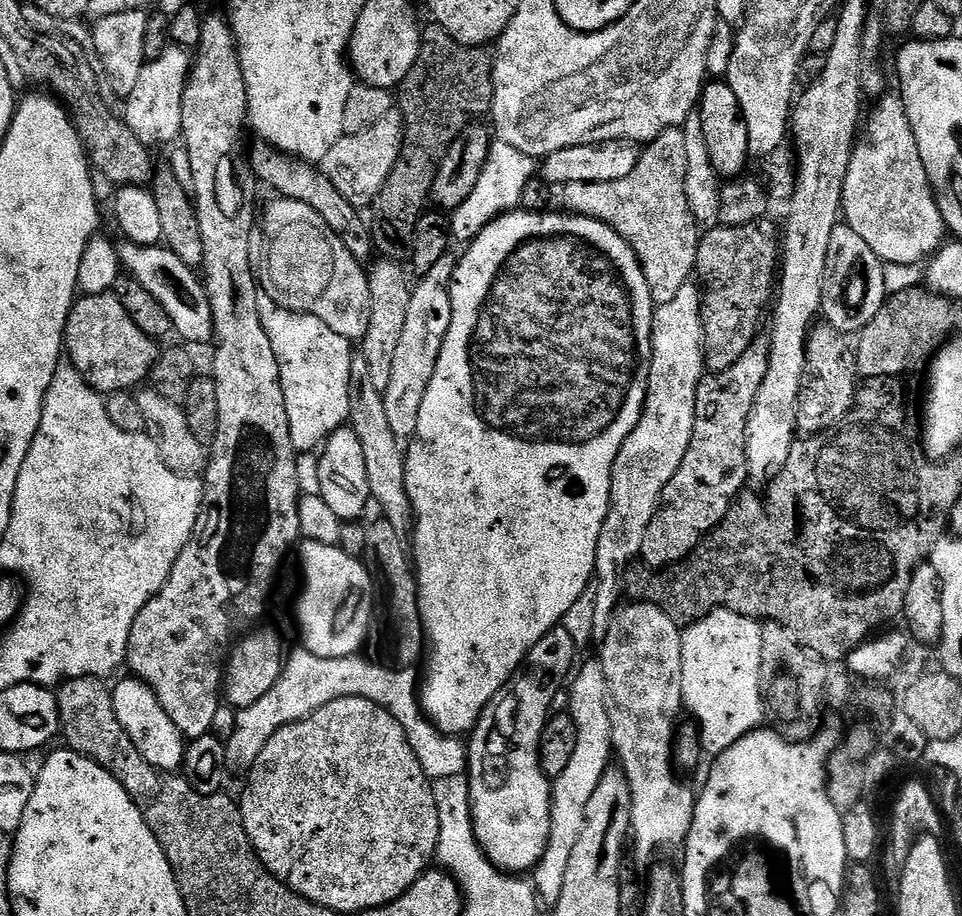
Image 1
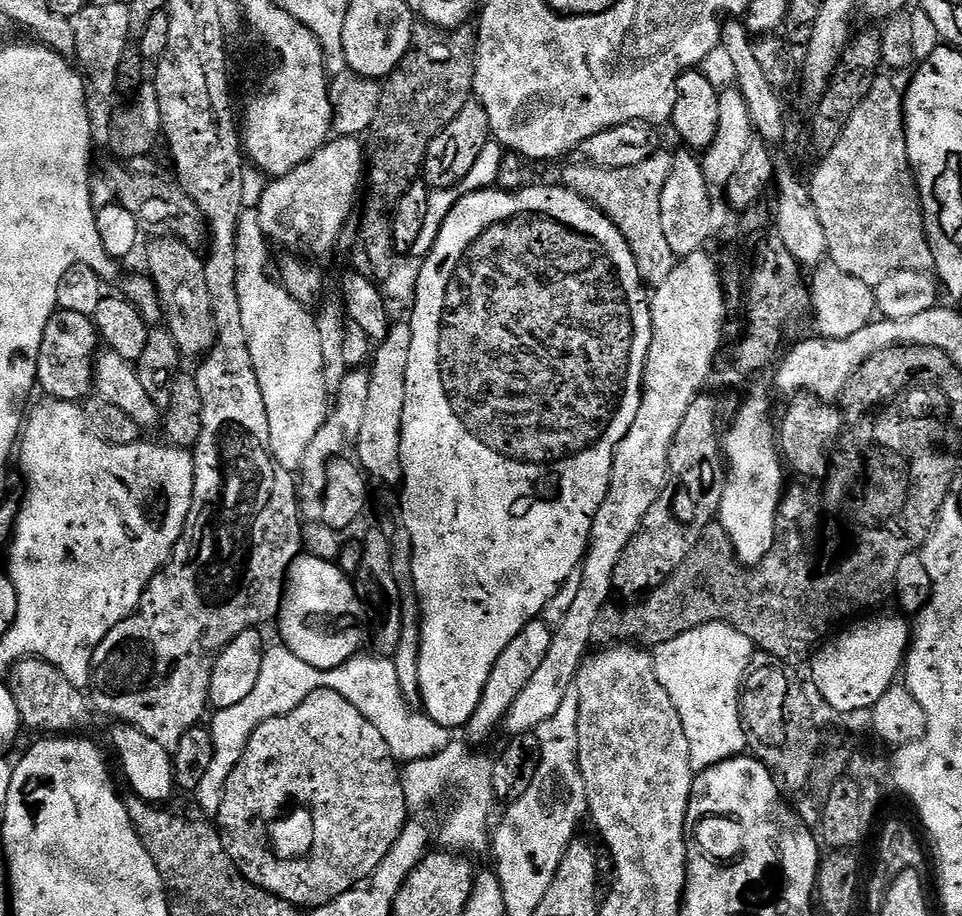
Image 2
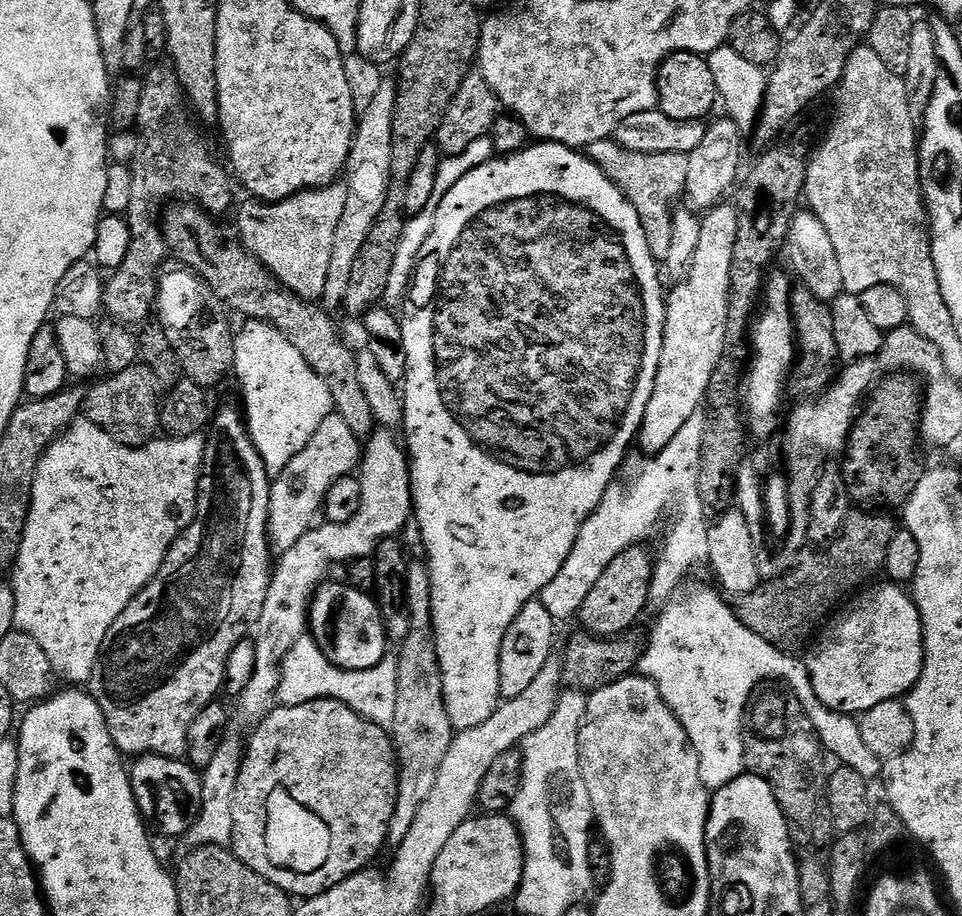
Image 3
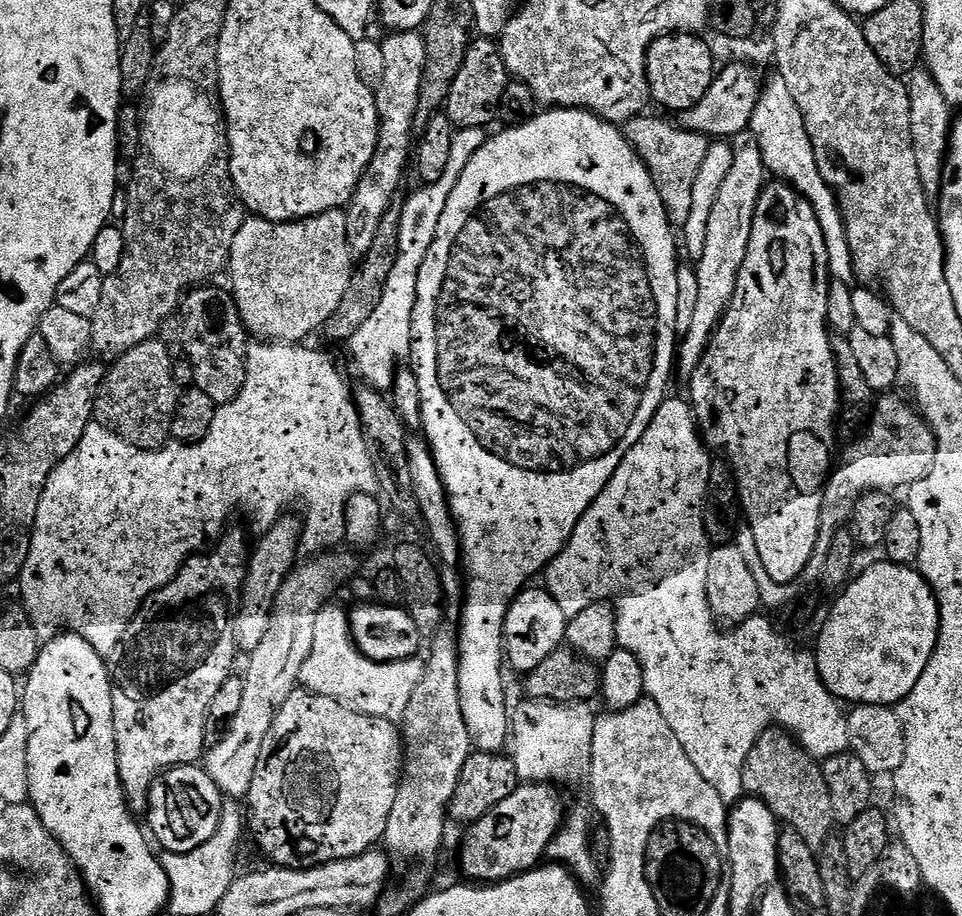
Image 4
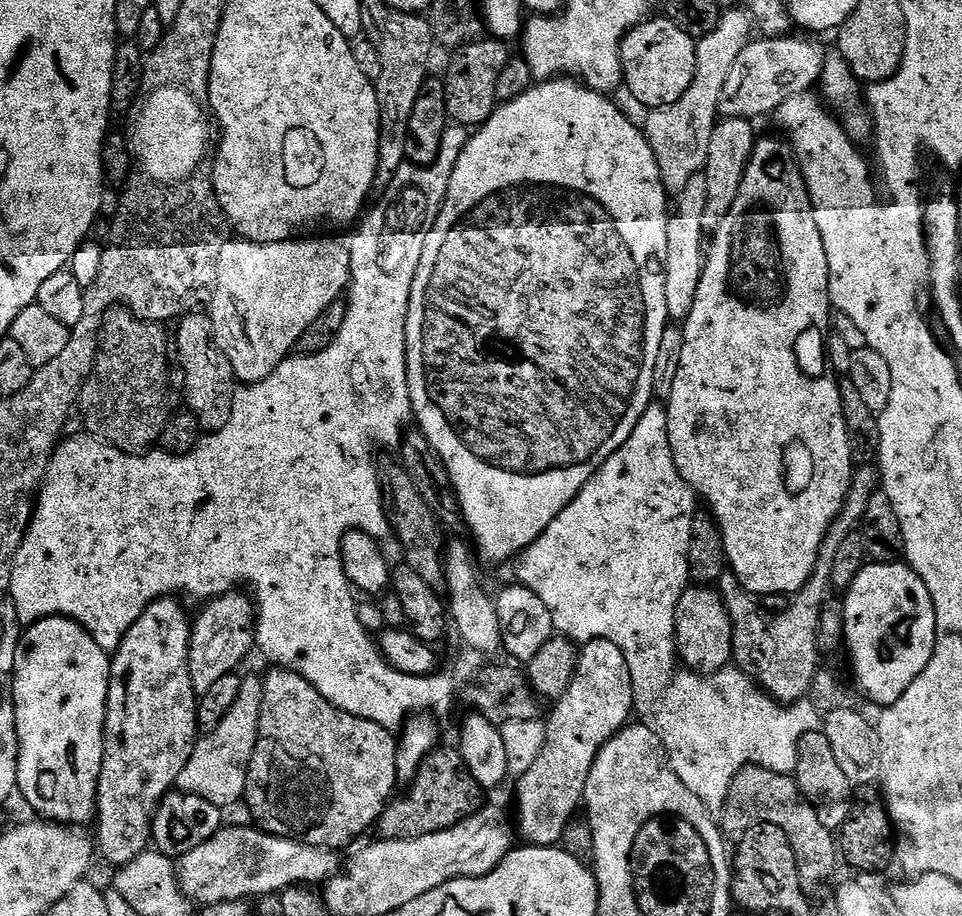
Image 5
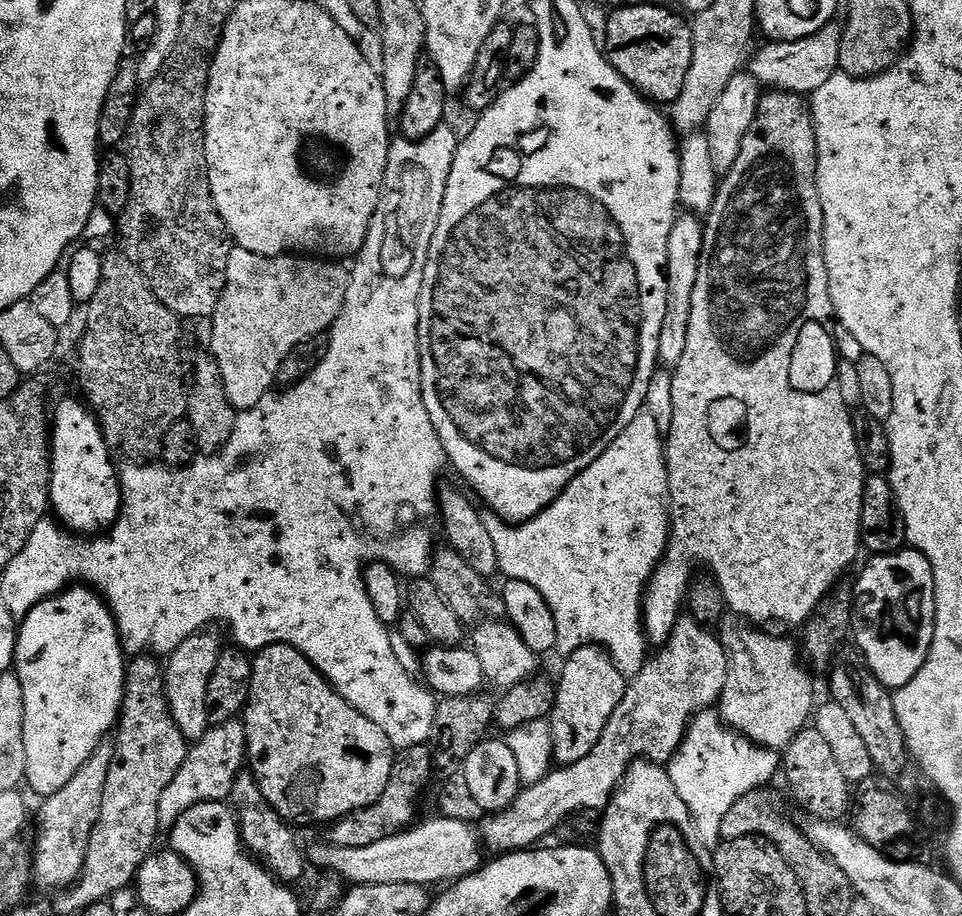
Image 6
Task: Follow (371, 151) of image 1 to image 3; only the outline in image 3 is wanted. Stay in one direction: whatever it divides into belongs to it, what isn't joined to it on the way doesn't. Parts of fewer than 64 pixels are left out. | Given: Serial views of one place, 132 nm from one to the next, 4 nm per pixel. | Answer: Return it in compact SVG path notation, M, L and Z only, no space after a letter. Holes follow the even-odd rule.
M337 182L324 188L308 188L285 200L244 204L238 223L240 239L295 296L319 301L326 290L334 232L346 207L346 198L346 183Z

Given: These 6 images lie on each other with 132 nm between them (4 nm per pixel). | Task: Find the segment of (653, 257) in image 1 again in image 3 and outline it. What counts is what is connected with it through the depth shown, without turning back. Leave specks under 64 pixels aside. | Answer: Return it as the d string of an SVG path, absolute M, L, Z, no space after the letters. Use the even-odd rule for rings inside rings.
M614 138L588 145L586 155L623 190L634 210L638 210L642 230L646 230L646 242L656 261L667 261L673 237L672 216L677 207L676 199L685 195L689 157L682 154L640 154L626 150Z

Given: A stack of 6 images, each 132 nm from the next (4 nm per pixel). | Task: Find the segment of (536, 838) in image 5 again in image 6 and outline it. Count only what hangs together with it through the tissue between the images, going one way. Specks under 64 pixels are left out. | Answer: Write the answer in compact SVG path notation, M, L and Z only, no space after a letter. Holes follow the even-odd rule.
M580 648L563 663L560 684L558 680L556 688L556 704L550 717L554 738L552 758L560 766L579 762L580 759L586 758L586 754L590 754L590 750L594 750L594 746L598 746L598 738L602 738L602 730L606 730L610 714L614 714L618 702L622 702L629 685L616 663L602 648Z

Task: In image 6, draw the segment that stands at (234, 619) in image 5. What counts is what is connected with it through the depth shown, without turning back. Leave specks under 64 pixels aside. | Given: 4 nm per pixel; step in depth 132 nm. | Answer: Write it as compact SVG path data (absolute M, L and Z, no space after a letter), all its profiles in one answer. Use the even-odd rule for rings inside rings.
M205 630L186 638L186 642L182 642L182 646L178 646L178 650L174 650L167 657L168 664L166 660L164 695L168 697L168 708L172 711L178 730L182 730L189 742L201 740L209 730L207 687L210 686L211 676L222 653L219 638L211 636L212 634L211 631Z

